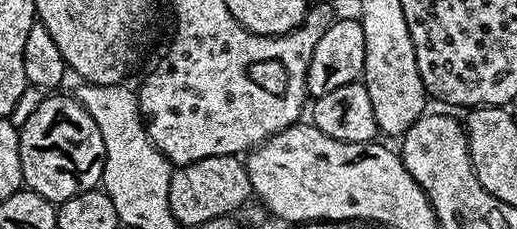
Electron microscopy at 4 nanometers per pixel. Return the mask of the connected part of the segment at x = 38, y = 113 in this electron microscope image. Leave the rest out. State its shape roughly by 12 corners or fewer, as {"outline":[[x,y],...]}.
{"outline":[[51,93],[18,128],[24,184],[58,205],[100,186],[105,141]]}

